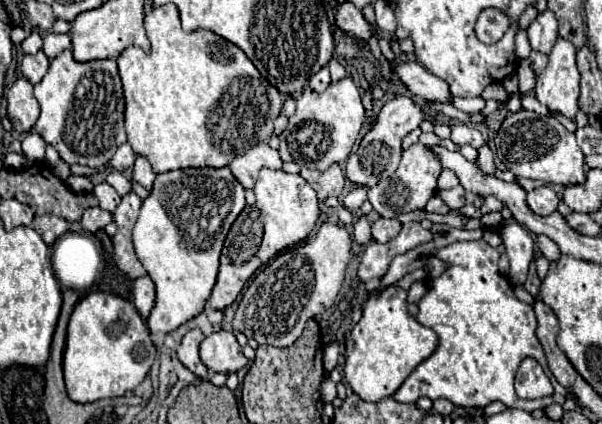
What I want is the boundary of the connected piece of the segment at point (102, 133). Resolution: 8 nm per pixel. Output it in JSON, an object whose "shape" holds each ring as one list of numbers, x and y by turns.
{"shape":[[65,50,51,60,45,78,35,84,35,98,41,106,41,116,33,126,33,132,55,146,69,164,97,168,107,164,117,146,125,142,125,100,115,60,91,60,81,64,73,60,71,50]]}

